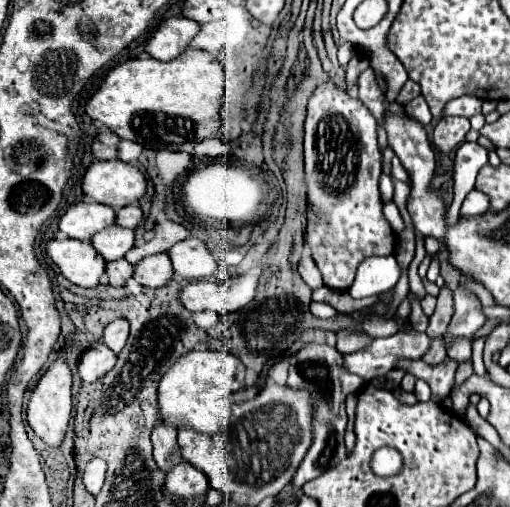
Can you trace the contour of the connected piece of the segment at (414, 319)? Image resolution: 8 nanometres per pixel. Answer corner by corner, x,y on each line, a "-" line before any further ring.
412,303
412,313
410,313
410,323
412,323
412,329
416,331
426,331
428,327
428,317
422,313
420,309
420,303

